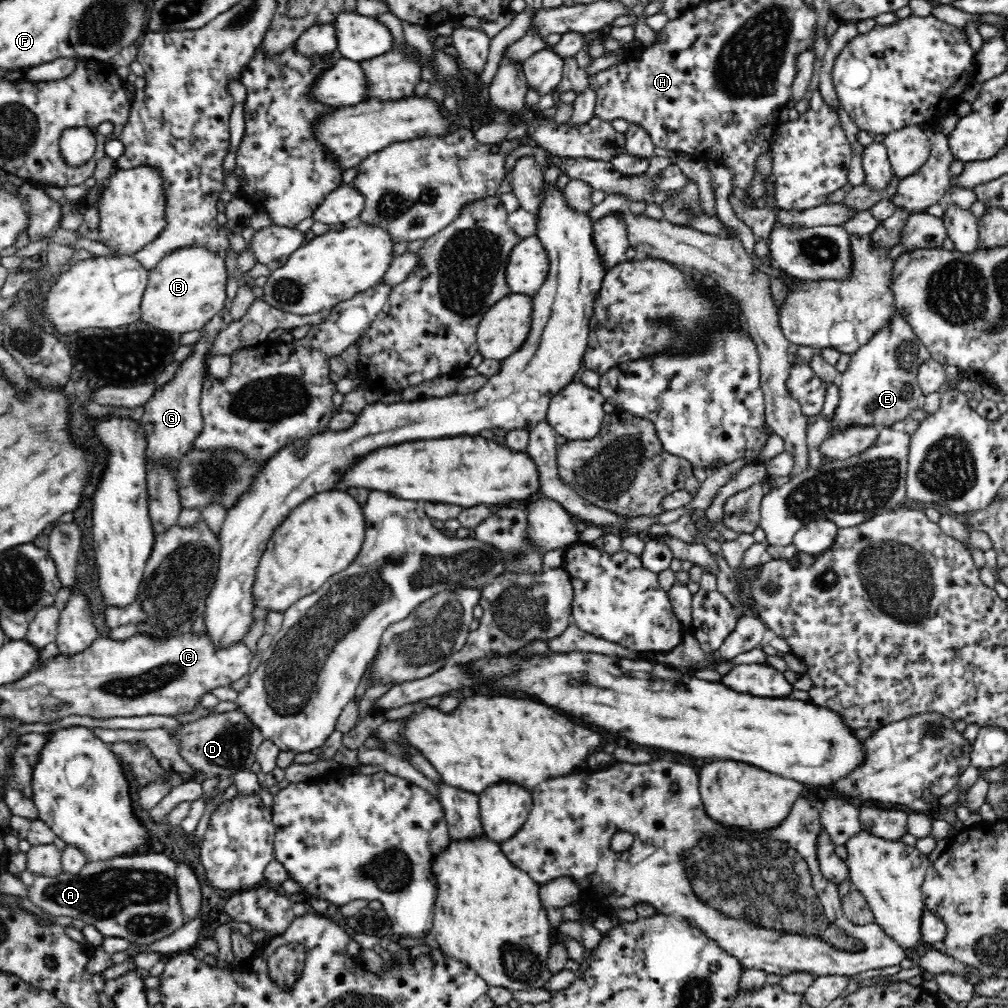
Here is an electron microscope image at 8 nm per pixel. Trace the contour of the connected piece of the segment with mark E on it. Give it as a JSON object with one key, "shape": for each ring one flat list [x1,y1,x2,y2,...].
{"shape":[[896,312,886,327,851,355,849,368,840,374,840,403,829,422,831,430,842,430,854,424,880,429,900,427,912,411,922,406,925,395,920,389,917,373,930,359,932,355,926,346,919,342,912,327]]}

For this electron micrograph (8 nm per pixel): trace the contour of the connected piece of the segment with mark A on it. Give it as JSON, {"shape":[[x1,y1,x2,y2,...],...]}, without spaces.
{"shape":[[138,854,114,857,107,861,92,861,79,874,63,872,52,878,24,870,20,872,19,879,28,889,28,899,42,910,54,916,81,918,86,924,92,924,105,938,124,938,137,945,150,945,169,936,187,921,179,903,176,868,176,862,164,854]]}

